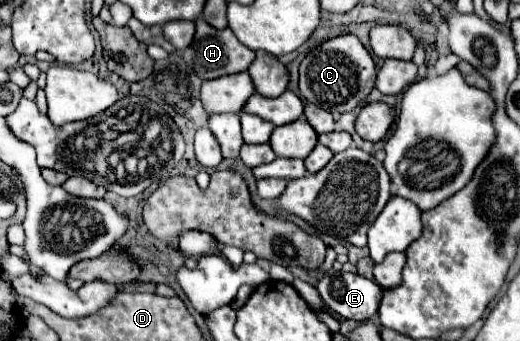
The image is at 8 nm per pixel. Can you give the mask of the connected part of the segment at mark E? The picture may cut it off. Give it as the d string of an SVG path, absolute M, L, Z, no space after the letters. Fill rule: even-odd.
M325 273L317 281L317 291L323 301L343 319L367 321L371 319L381 303L383 289L355 273Z

